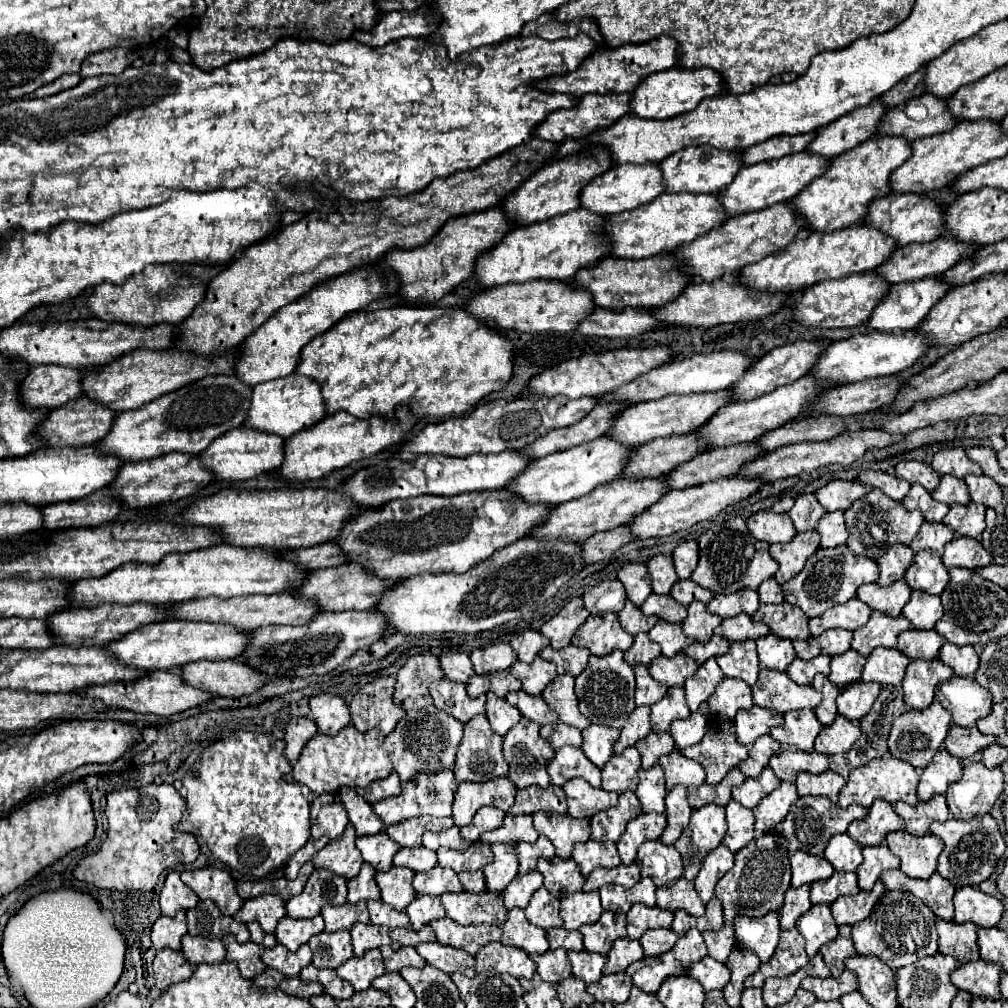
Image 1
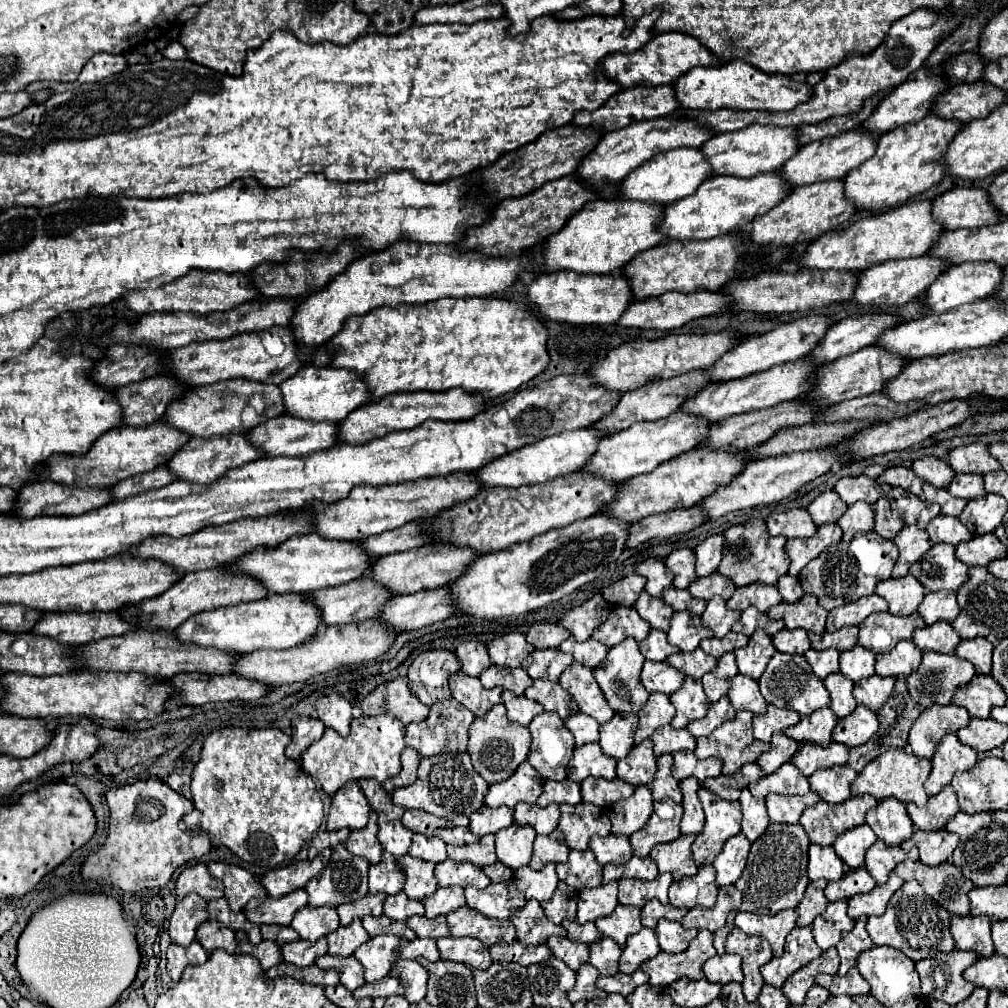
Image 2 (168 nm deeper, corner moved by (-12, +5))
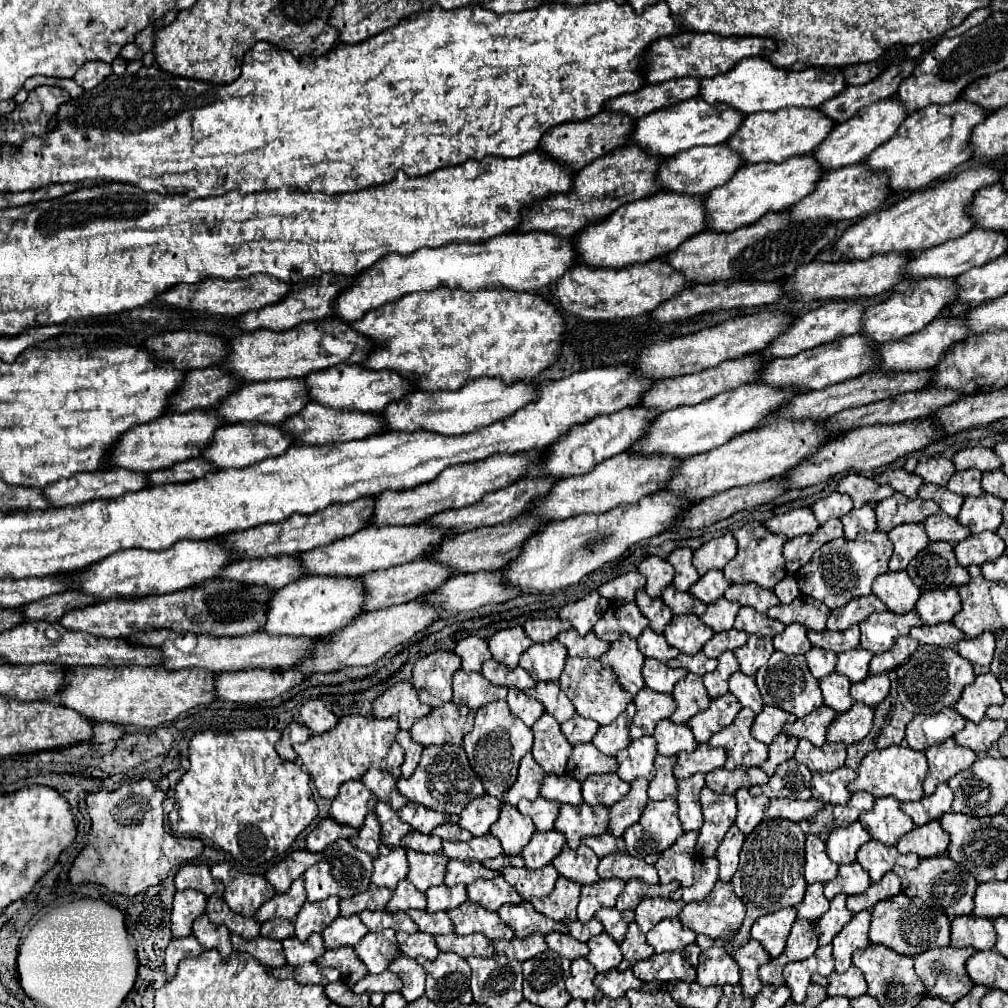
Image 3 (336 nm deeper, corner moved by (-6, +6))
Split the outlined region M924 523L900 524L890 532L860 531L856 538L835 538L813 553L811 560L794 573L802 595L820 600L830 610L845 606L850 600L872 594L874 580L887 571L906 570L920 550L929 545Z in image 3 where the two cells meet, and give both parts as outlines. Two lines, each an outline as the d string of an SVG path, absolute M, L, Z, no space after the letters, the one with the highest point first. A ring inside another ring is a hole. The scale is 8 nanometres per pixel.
M924 523L900 524L888 532L894 550L888 563L888 571L906 570L920 550L930 543Z
M860 531L856 538L835 538L813 553L811 560L794 573L802 595L820 600L830 610L845 606L850 600L872 594L874 580L888 571L888 563L893 555L894 546L888 532Z

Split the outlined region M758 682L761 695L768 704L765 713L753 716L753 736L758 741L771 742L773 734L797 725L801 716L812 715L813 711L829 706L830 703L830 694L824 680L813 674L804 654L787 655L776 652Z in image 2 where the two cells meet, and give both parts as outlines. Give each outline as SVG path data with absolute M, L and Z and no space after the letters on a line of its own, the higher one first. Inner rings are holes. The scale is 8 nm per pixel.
M776 652L758 682L761 695L767 704L792 709L800 716L812 715L813 711L829 706L830 703L830 694L825 687L824 680L813 674L804 654L787 655Z
M768 704L767 711L753 716L753 736L758 741L771 742L773 734L782 732L787 727L797 725L800 714L792 709L783 709Z

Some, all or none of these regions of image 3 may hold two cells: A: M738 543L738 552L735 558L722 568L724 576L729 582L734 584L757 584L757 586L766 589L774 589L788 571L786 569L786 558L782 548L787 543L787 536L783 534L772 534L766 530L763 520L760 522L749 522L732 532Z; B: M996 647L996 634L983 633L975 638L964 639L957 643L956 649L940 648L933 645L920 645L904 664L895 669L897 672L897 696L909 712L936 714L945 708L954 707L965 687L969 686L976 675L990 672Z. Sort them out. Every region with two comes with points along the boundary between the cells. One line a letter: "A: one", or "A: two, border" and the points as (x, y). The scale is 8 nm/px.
A: one
B: two, border (955, 650), (970, 663), (975, 675)

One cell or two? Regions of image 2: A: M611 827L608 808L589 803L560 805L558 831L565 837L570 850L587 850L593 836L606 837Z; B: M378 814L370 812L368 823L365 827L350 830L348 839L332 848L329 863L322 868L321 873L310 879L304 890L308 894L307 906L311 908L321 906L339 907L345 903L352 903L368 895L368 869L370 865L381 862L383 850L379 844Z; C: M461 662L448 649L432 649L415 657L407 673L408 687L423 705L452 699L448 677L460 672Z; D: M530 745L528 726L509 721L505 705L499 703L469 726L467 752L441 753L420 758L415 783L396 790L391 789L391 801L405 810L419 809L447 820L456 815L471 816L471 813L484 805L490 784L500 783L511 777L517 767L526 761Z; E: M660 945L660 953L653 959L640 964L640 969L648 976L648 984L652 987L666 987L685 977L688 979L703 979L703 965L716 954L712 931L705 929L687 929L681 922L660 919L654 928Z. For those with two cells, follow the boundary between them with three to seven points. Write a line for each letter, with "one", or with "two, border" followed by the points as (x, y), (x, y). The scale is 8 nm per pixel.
A: one
B: two, border (342, 843), (352, 854), (362, 856), (370, 864)
C: one
D: two, border (467, 751), (470, 763), (489, 784)
E: two, border (698, 930), (687, 946), (680, 952), (661, 951)

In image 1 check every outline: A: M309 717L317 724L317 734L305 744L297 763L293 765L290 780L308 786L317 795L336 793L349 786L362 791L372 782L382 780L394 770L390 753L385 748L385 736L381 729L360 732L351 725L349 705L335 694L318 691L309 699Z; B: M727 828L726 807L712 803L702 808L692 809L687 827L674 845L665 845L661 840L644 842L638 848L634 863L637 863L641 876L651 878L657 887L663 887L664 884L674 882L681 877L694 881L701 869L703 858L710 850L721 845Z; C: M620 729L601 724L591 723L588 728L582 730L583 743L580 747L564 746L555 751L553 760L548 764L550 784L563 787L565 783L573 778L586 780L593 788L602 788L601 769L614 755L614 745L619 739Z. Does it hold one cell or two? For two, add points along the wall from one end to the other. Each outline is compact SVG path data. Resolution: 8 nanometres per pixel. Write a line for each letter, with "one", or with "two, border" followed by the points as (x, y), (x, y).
A: two, border (350, 724), (348, 723), (343, 726), (333, 735), (318, 731)
B: two, border (674, 845), (673, 847), (682, 859), (682, 876)
C: two, border (580, 746), (584, 755), (600, 769)

